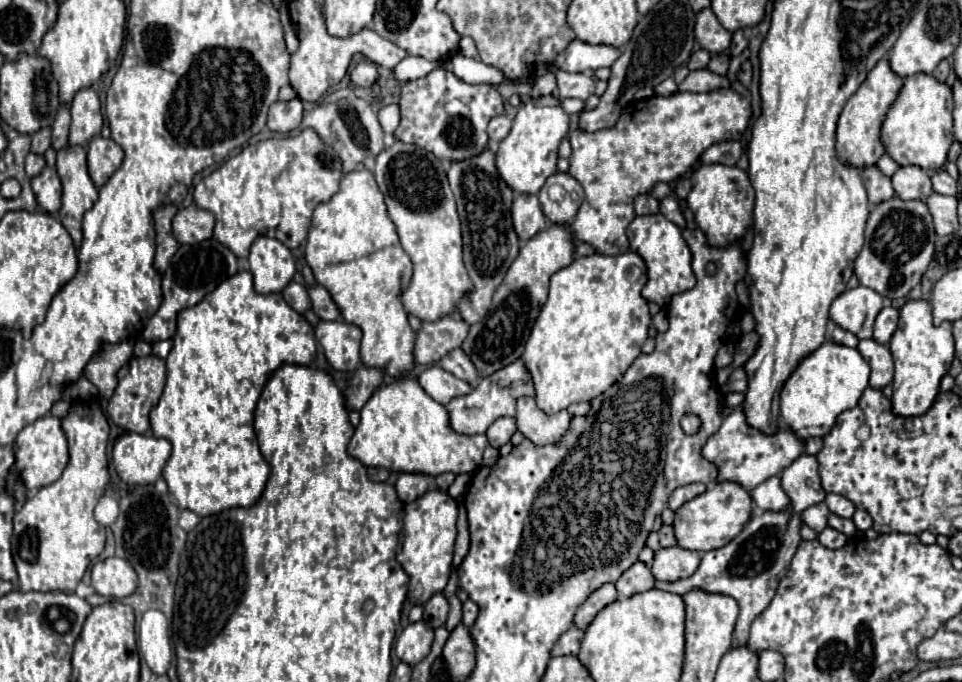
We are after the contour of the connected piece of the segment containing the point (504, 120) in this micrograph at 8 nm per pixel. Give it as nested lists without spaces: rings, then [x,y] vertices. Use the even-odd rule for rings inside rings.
[[[498,115],[494,119],[490,119],[488,123],[488,137],[490,137],[490,147],[496,151],[498,143],[508,135],[512,127],[512,121],[506,117],[506,115]]]

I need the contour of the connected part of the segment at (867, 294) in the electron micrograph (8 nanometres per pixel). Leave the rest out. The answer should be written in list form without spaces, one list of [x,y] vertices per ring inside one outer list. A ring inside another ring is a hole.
[[[868,287],[846,289],[832,301],[830,319],[842,329],[852,331],[858,339],[872,337],[872,325],[880,309],[884,307],[884,297]]]

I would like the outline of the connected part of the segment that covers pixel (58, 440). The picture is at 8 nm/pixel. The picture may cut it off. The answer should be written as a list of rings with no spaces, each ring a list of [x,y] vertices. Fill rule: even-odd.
[[[44,415],[32,425],[26,425],[14,441],[14,457],[16,457],[14,469],[18,471],[26,489],[40,489],[60,479],[64,467],[68,465],[68,445],[60,419],[52,415]]]

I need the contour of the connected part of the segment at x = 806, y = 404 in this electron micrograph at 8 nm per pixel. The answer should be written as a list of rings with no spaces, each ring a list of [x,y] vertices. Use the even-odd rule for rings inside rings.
[[[826,339],[816,351],[798,363],[780,391],[780,413],[784,425],[804,441],[808,437],[824,437],[832,429],[836,417],[858,403],[862,391],[868,387],[868,377],[870,365],[862,359],[858,349]]]

